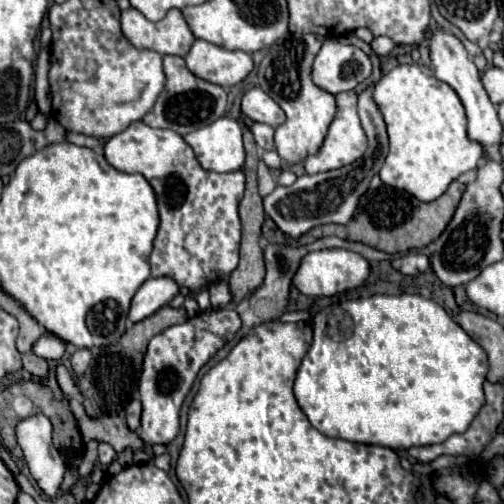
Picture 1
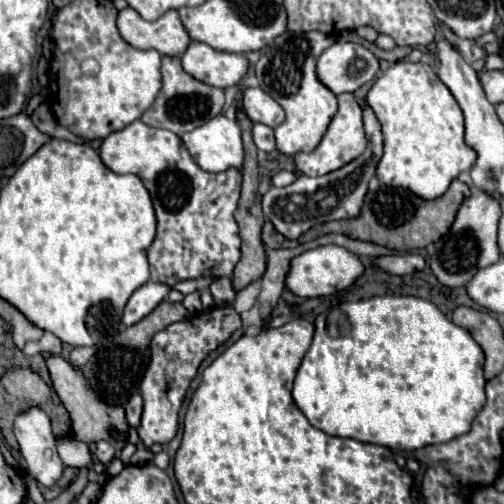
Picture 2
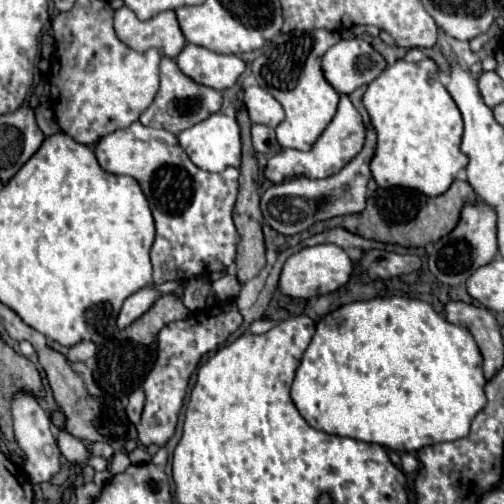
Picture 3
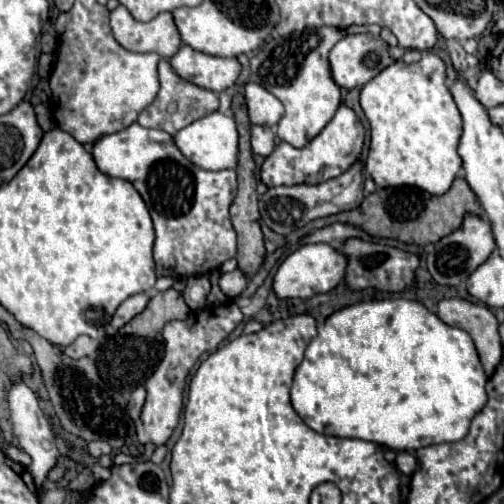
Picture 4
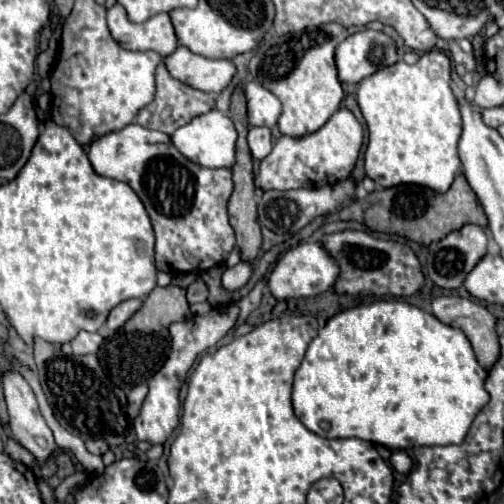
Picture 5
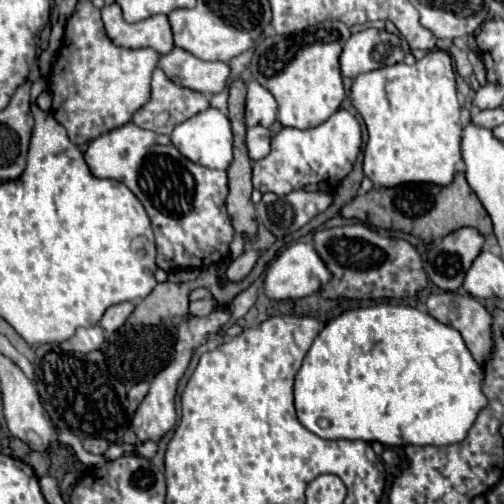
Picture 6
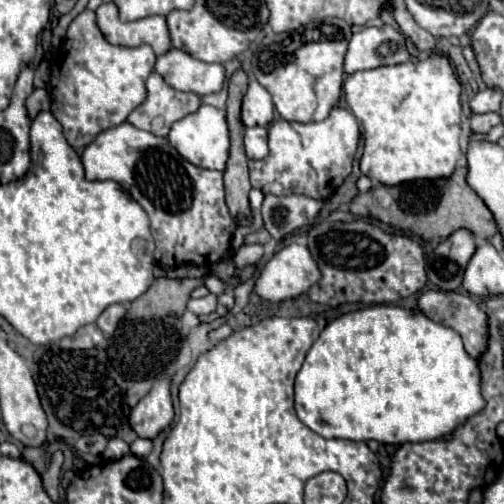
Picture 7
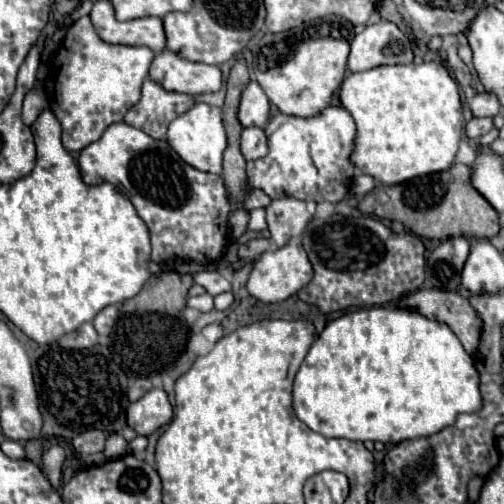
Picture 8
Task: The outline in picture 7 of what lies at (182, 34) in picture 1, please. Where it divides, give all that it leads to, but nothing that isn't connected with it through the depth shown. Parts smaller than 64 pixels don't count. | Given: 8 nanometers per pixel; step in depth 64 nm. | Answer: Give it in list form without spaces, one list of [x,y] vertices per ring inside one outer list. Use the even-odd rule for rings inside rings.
[[[102,4],[96,10],[98,28],[110,44],[116,46],[142,46],[148,44],[160,56],[170,50],[170,34],[164,16],[148,16],[136,22],[122,22],[116,4]]]

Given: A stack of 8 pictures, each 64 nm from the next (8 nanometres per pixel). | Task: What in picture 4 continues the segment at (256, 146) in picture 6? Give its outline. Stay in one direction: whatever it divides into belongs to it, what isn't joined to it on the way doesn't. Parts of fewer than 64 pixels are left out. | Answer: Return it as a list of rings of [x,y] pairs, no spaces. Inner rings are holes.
[[[252,126],[252,150],[254,154],[268,156],[276,148],[276,134],[268,126]]]

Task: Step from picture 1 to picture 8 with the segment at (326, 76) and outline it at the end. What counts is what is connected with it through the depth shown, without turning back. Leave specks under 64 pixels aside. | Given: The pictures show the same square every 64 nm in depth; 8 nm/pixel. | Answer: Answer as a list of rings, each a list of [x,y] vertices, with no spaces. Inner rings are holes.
[[[382,20],[380,24],[366,26],[364,32],[354,36],[354,40],[350,42],[348,70],[350,72],[360,72],[360,70],[370,70],[370,68],[382,66],[382,64],[410,64],[412,60],[414,60],[414,54],[412,54],[410,38],[404,36],[392,22]]]

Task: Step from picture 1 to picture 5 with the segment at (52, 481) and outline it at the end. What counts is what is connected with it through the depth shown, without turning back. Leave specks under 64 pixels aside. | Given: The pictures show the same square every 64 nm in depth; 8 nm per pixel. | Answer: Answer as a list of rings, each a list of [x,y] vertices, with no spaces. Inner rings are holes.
[[[6,372],[4,374],[4,396],[6,396],[6,404],[8,404],[10,430],[12,430],[14,440],[20,442],[28,452],[32,452],[40,466],[46,464],[46,460],[56,450],[56,442],[54,442],[52,430],[48,428],[46,420],[42,418],[42,414],[38,410],[38,402],[36,402],[36,396],[34,396],[30,384],[18,372]]]

